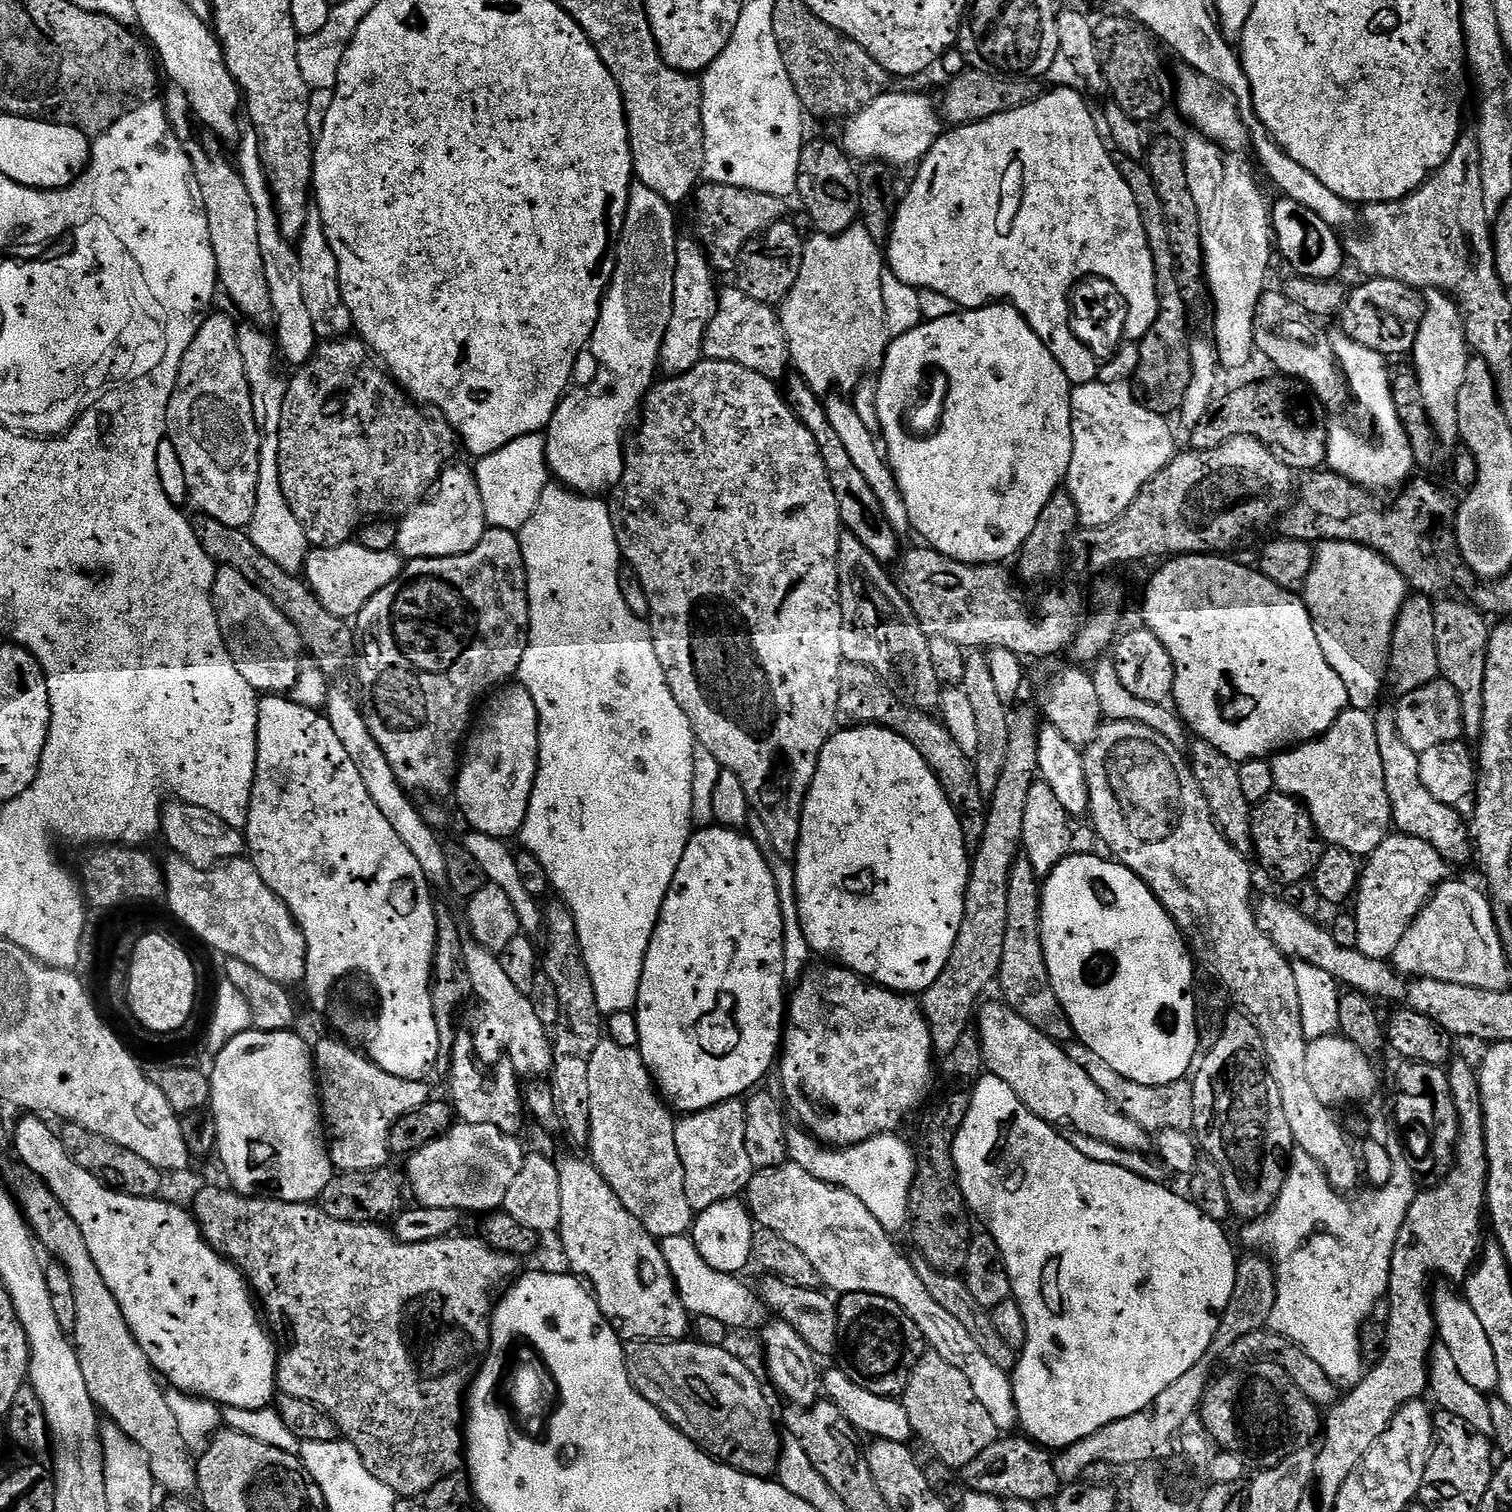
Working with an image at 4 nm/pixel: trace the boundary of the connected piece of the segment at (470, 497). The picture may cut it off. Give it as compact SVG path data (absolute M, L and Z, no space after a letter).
M445 467L434 491L415 508L403 513L396 530L395 551L408 560L466 554L482 542L489 527L484 516L482 494L476 473L469 468Z

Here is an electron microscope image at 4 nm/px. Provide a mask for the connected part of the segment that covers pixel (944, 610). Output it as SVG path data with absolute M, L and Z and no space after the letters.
M919 546L908 556L908 561L900 568L900 576L898 575L898 583L900 592L906 598L906 602L912 608L912 613L916 616L916 625L928 635L929 640L934 638L947 638L949 642L958 642L958 646L965 650L991 650L993 648L1001 648L1002 650L1010 650L1014 654L1018 654L1022 658L1028 656L1037 656L1038 659L1044 660L1047 656L1056 656L1060 651L1071 649L1073 641L1076 640L1076 635L1080 632L1080 627L1084 625L1086 619L1086 596L1079 592L1076 588L1064 588L1061 592L1044 592L1040 596L1040 601L1037 604L1032 604L1028 608L1028 604L1024 601L1024 592L1019 588L1017 577L1004 564L973 564L965 566L957 564L954 560L947 560L945 556L941 556L933 548L927 546Z

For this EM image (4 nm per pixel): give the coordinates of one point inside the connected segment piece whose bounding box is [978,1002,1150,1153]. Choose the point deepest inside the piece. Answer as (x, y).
(1053, 1086)

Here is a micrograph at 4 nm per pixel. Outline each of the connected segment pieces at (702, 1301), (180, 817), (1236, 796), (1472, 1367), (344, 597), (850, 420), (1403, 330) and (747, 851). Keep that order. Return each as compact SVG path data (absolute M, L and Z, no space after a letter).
M691 1235L666 1238L662 1242L662 1247L666 1266L670 1266L670 1274L676 1283L676 1292L693 1317L705 1316L706 1319L717 1320L728 1328L755 1328L756 1330L765 1323L766 1309L759 1295L753 1289L751 1292L740 1281L739 1275L714 1270L714 1266L708 1266L702 1254L698 1254L698 1246L694 1246Z
M175 798L169 799L160 809L159 835L164 836L175 855L199 868L214 868L229 860L239 860L246 852L246 836L241 829L222 822L218 814L210 814L210 810L202 810L202 806Z
M1196 738L1190 744L1190 767L1222 835L1230 842L1230 846L1234 846L1234 850L1245 854L1251 853L1254 806L1242 790L1242 781L1238 778L1237 761L1226 758L1222 750L1206 743L1205 740Z
M1444 1286L1448 1288L1435 1289L1432 1296L1432 1312L1436 1315L1436 1330L1438 1333L1439 1343L1442 1343L1450 1350L1450 1355L1454 1358L1454 1363L1458 1366L1458 1371L1462 1373L1462 1378L1466 1378L1466 1382L1470 1382L1470 1386L1474 1386L1474 1390L1485 1394L1492 1394L1499 1389L1498 1382L1498 1361L1494 1359L1494 1350L1490 1347L1490 1338L1486 1338L1486 1330L1482 1330L1482 1322L1478 1322L1478 1314L1474 1314L1474 1310L1468 1305L1468 1301L1464 1299L1459 1291L1456 1292L1455 1287Z
M349 542L333 548L312 548L304 559L302 576L318 602L322 602L330 614L351 621L359 616L366 602L370 602L378 590L399 578L404 565L405 561L395 551L366 550L366 546L358 542Z
M840 394L829 395L824 400L824 409L826 410L826 418L830 418L830 426L834 426L834 431L838 433L838 439L842 441L844 449L850 453L854 467L865 476L870 490L874 490L874 495L878 497L878 502L882 502L882 510L886 510L886 518L890 518L890 526L894 526L896 532L907 533L912 527L910 514L906 514L906 502L898 490L896 476L892 473L891 466L888 465L878 436L870 434L869 430L866 430L865 424L858 418L851 399Z
M1368 278L1356 289L1347 293L1344 309L1338 314L1339 327L1351 340L1382 354L1385 358L1405 356L1411 353L1418 337L1424 312L1421 289L1406 286L1397 280Z
M719 826L693 831L686 846L686 854L682 854L682 862L678 862L674 882L670 882L670 890L666 894L656 929L650 938L650 946L646 950L642 982L638 986L638 998L634 1009L640 1040L638 1051L642 1062L648 1067L648 1073L652 1076L660 1095L680 1114L701 1112L707 1108L713 1108L715 1104L721 1104L727 1100L734 1100L751 1093L759 1085L756 1083L771 1068L773 1071L778 1060L778 1053L782 1048L782 1033L786 1027L782 906L778 898L778 886L774 882L769 857L762 854L762 850L756 845L756 841L751 835L744 835L748 834L734 828L721 828Z

